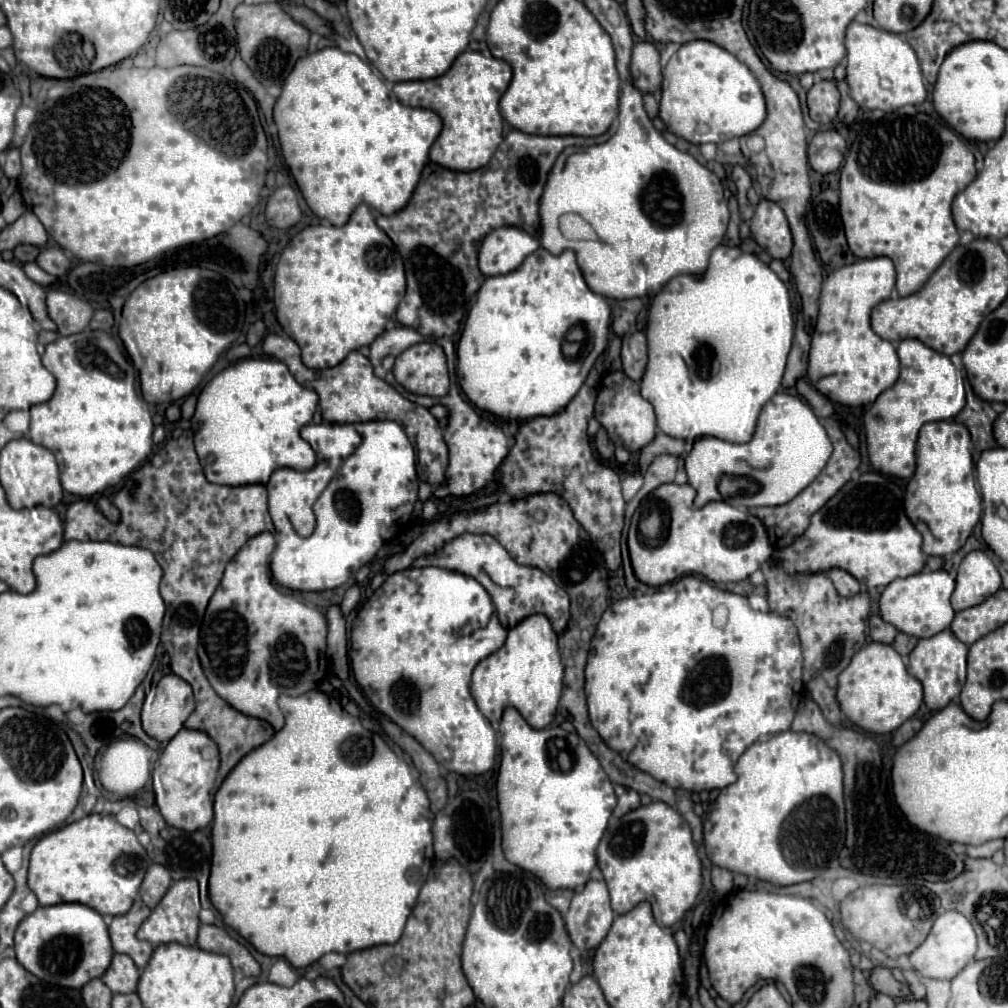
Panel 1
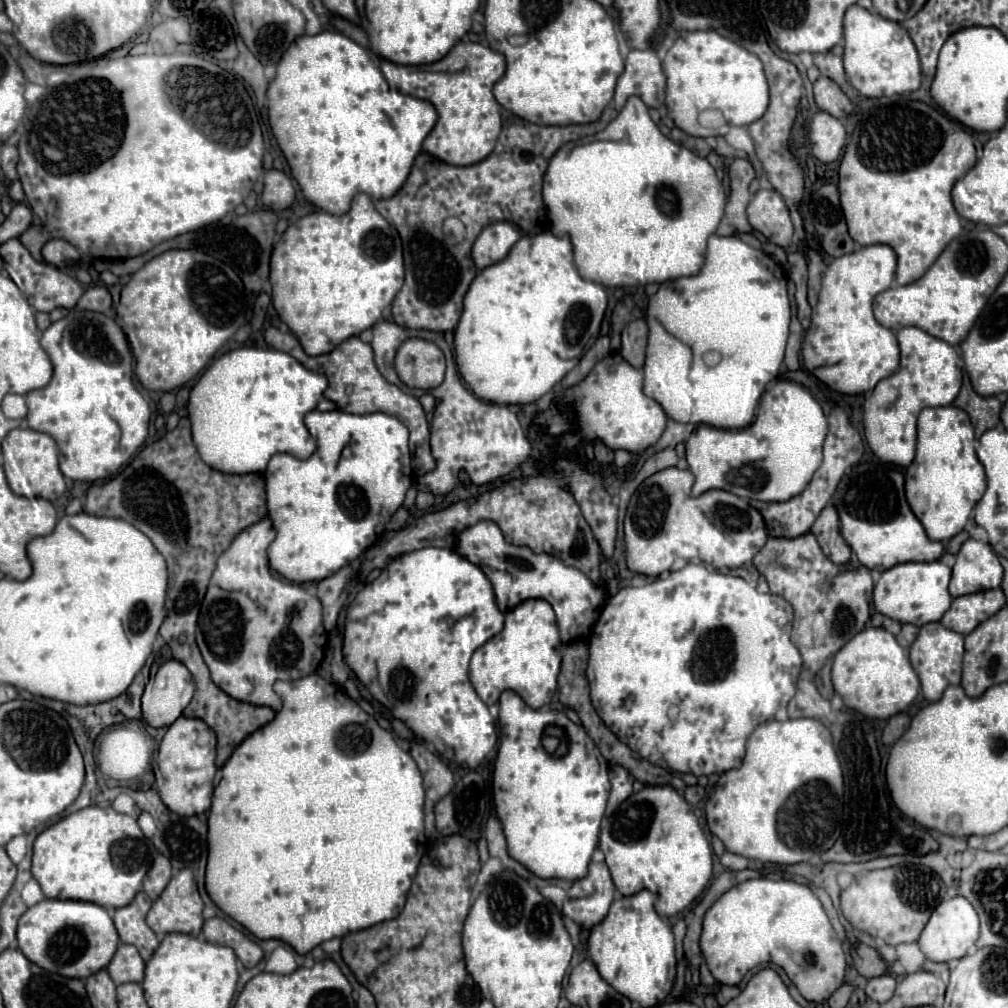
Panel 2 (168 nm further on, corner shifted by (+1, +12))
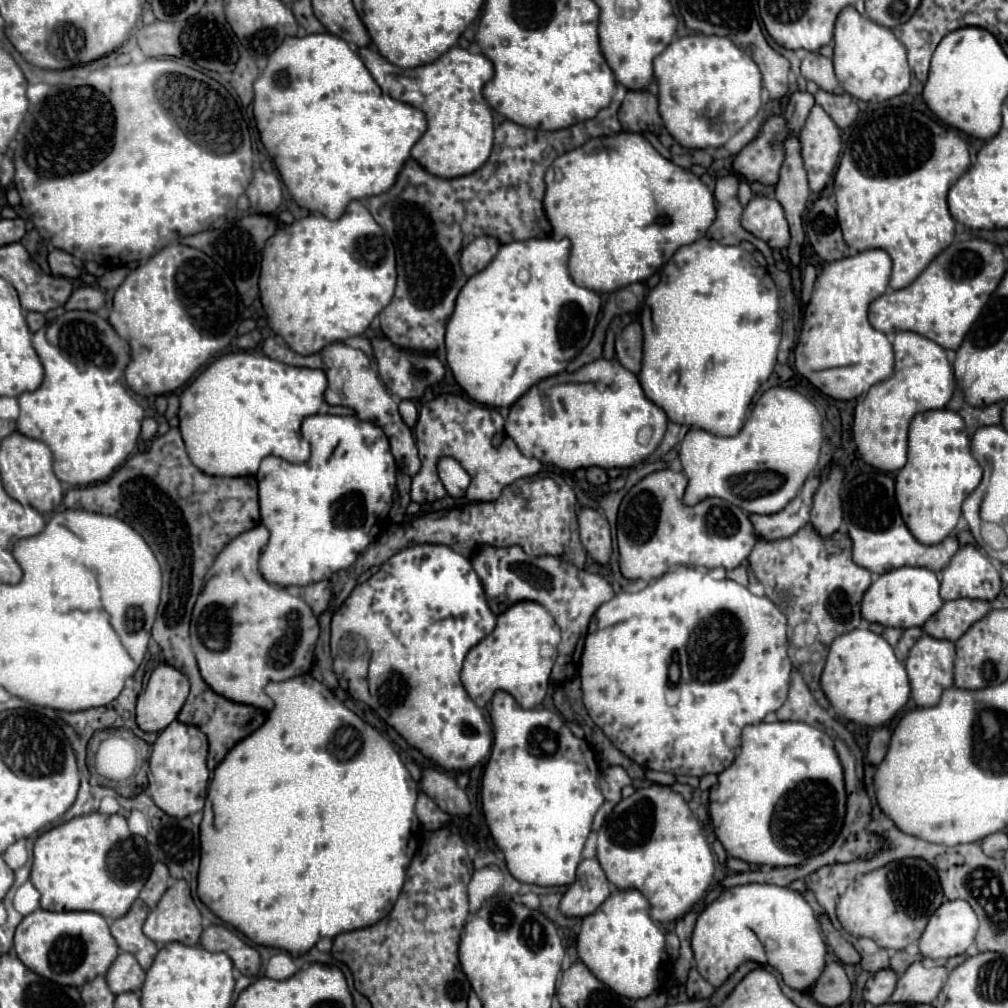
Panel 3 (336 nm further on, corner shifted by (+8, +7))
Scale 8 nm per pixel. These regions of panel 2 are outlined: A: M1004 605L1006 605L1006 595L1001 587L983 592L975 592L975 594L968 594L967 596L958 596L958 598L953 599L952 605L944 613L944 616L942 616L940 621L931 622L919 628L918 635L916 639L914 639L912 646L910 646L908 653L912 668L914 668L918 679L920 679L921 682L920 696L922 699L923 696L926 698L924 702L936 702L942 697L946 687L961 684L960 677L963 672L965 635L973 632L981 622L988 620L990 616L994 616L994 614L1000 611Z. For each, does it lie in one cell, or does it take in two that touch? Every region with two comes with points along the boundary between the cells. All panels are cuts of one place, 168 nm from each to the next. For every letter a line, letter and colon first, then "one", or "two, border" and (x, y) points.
A: two, border (939, 623), (952, 629), (964, 635)

